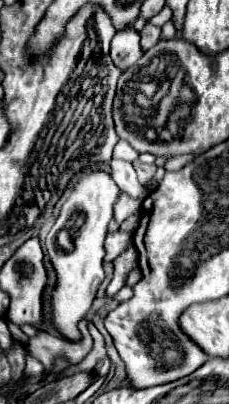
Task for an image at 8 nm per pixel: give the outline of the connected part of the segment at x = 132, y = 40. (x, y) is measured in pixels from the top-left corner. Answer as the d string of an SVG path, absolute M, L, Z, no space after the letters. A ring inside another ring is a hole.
M134 25L126 27L126 31L116 31L112 39L110 55L116 67L122 71L138 61L138 57L142 55L142 49L140 49L140 33L134 29Z

